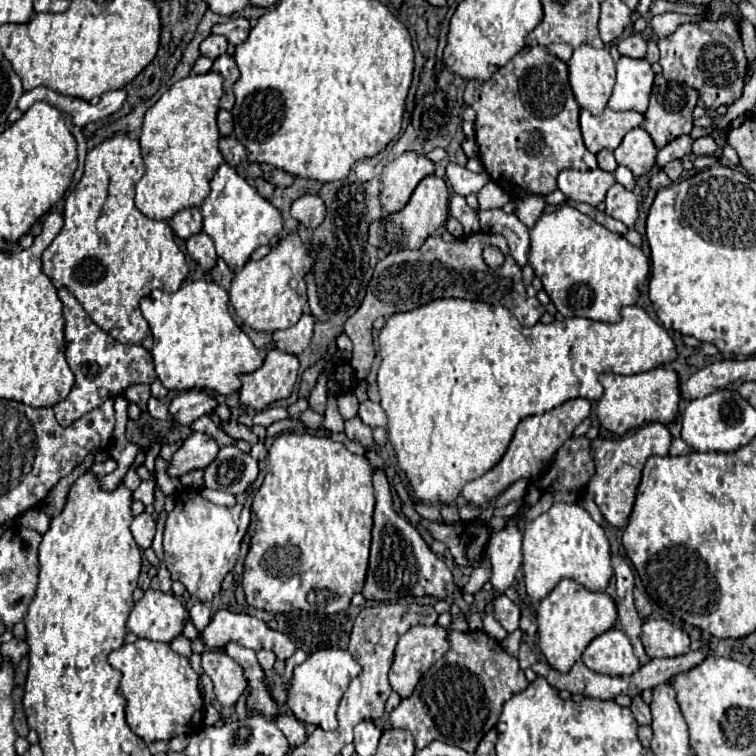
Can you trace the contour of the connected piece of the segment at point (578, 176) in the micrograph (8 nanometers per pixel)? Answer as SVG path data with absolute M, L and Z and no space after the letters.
M563 170L559 174L559 190L577 202L585 202L591 206L597 206L605 200L607 190L615 184L615 178L611 172L605 170Z

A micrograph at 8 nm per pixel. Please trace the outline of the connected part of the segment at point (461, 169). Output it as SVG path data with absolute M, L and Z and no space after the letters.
M447 164L445 168L447 172L447 182L451 184L453 192L461 194L461 196L469 196L469 194L477 194L485 182L489 182L489 176L483 174L475 174L471 170L467 170L465 166L459 164Z

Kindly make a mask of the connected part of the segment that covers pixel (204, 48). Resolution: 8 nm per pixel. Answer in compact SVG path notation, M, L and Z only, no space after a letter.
M217 34L207 36L207 38L201 42L201 46L199 46L201 54L207 56L207 58L211 58L211 60L215 60L215 58L221 56L221 54L225 54L225 48L227 48L227 38L225 38L225 36L217 36Z

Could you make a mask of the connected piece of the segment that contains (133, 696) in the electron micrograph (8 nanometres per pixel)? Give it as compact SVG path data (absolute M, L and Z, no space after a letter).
M137 640L109 654L109 664L123 672L119 694L127 700L127 724L147 744L155 740L171 740L179 734L195 734L203 728L203 696L199 692L199 676L193 672L189 658L175 654L169 644L153 640Z

